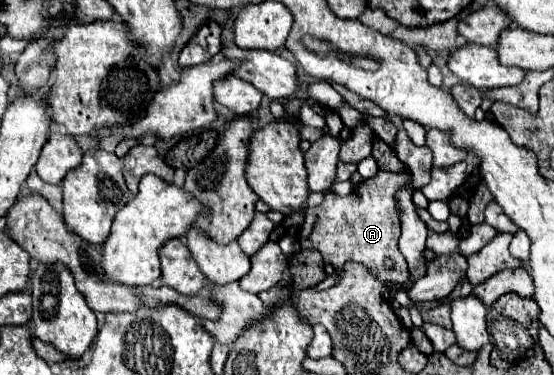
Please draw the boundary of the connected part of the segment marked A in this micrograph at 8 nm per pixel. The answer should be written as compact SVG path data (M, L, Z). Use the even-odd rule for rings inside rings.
M378 171L346 197L326 193L318 207L306 209L306 219L300 231L302 249L318 249L324 263L330 263L334 269L342 269L346 261L356 261L382 283L404 283L410 277L410 271L404 255L398 249L400 219L394 209L394 193L402 183L408 181L408 173ZM384 259L390 259L392 265L384 265Z

